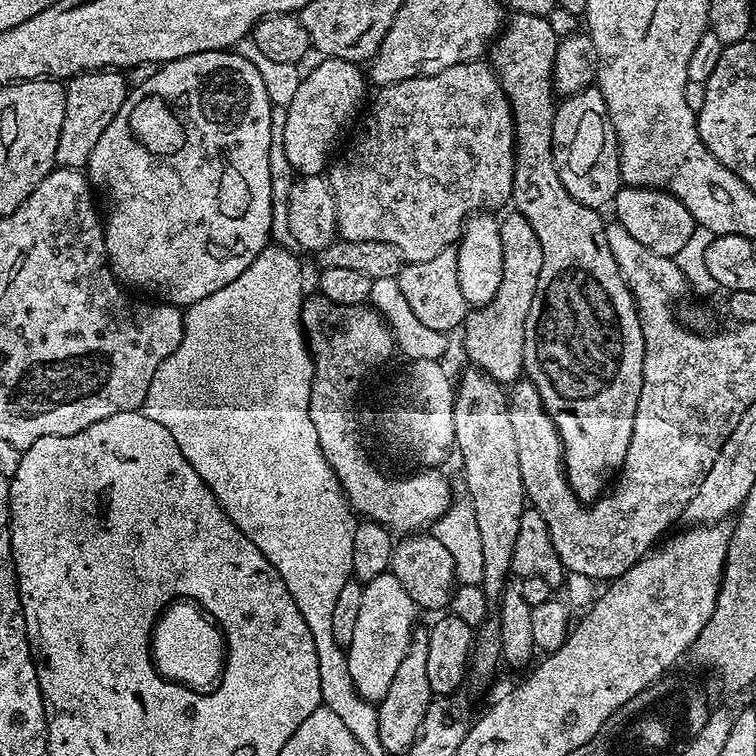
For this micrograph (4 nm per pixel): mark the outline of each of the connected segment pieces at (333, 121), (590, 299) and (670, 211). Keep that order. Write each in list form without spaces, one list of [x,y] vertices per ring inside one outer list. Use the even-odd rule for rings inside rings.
[[[324,58],[319,61],[321,64],[317,68],[312,68],[306,75],[301,79],[298,90],[294,94],[292,101],[288,103],[288,113],[286,114],[285,122],[285,150],[286,156],[290,160],[290,166],[293,168],[296,174],[300,176],[318,176],[321,175],[329,167],[330,159],[328,160],[328,155],[332,152],[332,147],[336,144],[336,139],[340,136],[340,131],[348,124],[348,119],[351,118],[352,112],[356,112],[360,108],[360,99],[364,96],[364,80],[366,84],[366,76],[360,73],[361,65],[359,63],[353,62],[351,60],[333,60],[331,58]]]
[[[515,13],[511,17],[513,20],[503,25],[502,31],[495,37],[494,43],[490,48],[492,60],[490,67],[496,74],[496,79],[500,81],[502,90],[508,99],[508,105],[512,111],[512,138],[514,141],[514,170],[512,171],[512,195],[510,197],[515,211],[521,212],[530,222],[534,229],[534,234],[538,234],[538,246],[542,246],[542,270],[538,274],[538,282],[534,290],[534,302],[530,302],[530,314],[526,314],[524,323],[524,367],[527,379],[538,390],[538,394],[544,403],[544,409],[548,416],[554,422],[556,431],[560,433],[560,446],[562,449],[562,463],[564,471],[568,478],[568,484],[572,487],[573,494],[582,502],[595,502],[600,499],[602,493],[609,487],[614,473],[623,465],[624,461],[629,459],[630,449],[632,447],[632,431],[634,430],[634,418],[636,416],[636,407],[638,398],[642,390],[644,375],[642,366],[644,365],[644,339],[642,338],[642,326],[636,313],[636,302],[632,298],[632,292],[628,288],[628,283],[620,274],[618,262],[614,262],[614,254],[610,254],[610,242],[606,242],[606,220],[603,220],[601,213],[590,206],[582,206],[562,186],[558,178],[558,170],[554,166],[552,157],[552,135],[554,134],[554,114],[558,103],[553,89],[553,68],[555,66],[556,48],[558,38],[552,29],[551,19],[543,16],[531,16],[530,14]]]
[[[621,187],[614,201],[615,208],[615,223],[622,225],[632,237],[638,238],[638,242],[642,242],[646,250],[654,250],[654,254],[674,258],[678,250],[686,246],[692,231],[698,227],[682,201],[659,188]]]

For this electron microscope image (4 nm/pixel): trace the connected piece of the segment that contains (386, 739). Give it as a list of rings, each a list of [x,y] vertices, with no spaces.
[[[417,627],[408,642],[402,662],[394,673],[394,680],[390,682],[390,690],[378,702],[376,709],[378,720],[378,738],[382,742],[385,753],[402,754],[412,744],[420,723],[430,710],[428,704],[434,700],[434,693],[430,690],[430,677],[426,675],[426,650],[428,649],[428,628]]]

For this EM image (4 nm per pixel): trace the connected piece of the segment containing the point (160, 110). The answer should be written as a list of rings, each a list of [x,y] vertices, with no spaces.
[[[236,50],[199,52],[186,58],[165,60],[149,72],[152,73],[137,88],[133,87],[129,91],[118,114],[114,114],[110,126],[102,130],[102,138],[98,138],[98,146],[94,146],[88,159],[86,175],[97,189],[100,187],[109,196],[108,216],[106,212],[106,219],[103,221],[104,251],[113,276],[129,289],[145,288],[148,292],[156,292],[157,301],[187,306],[234,282],[234,278],[238,278],[238,274],[242,274],[242,270],[246,270],[246,266],[250,266],[250,262],[258,258],[263,248],[269,247],[272,204],[268,153],[273,103],[266,94],[262,74],[255,63],[249,57],[247,60],[246,57],[239,56]]]

